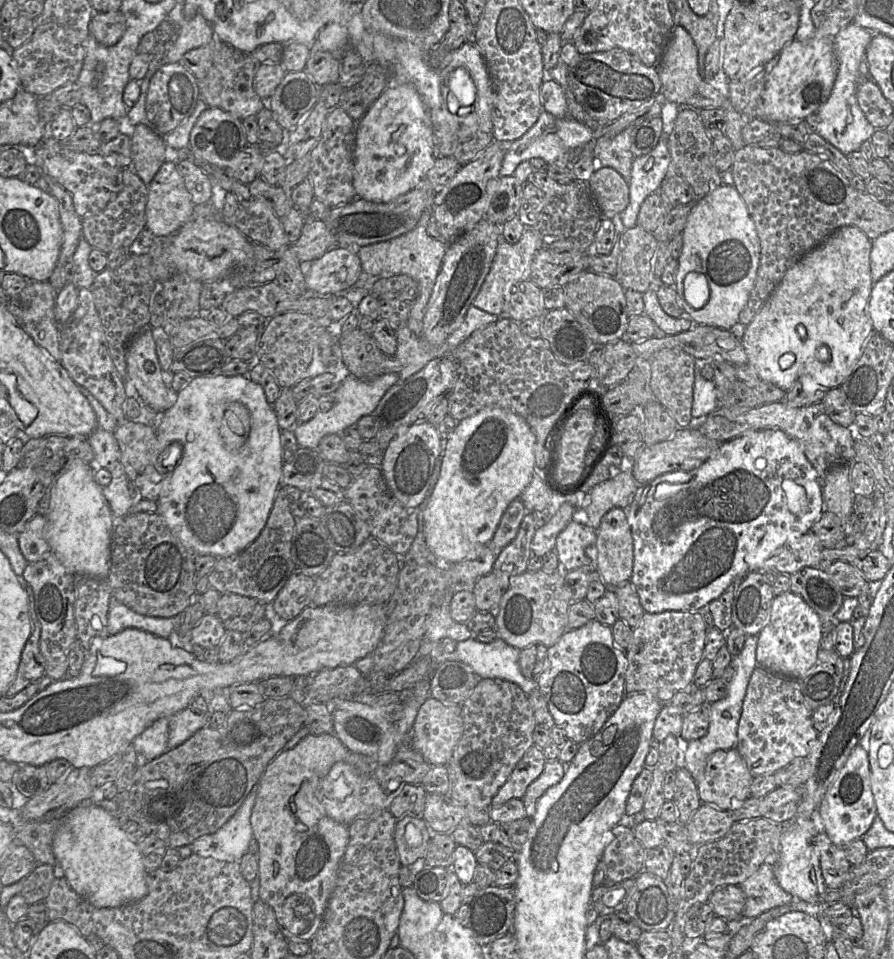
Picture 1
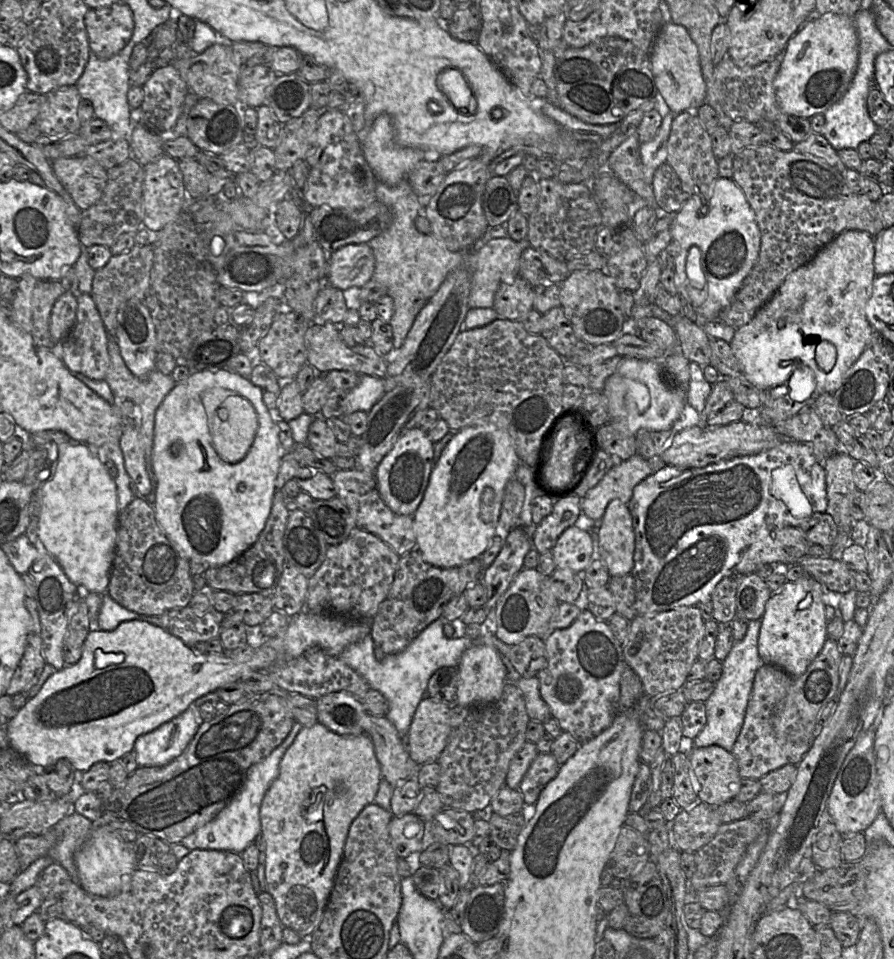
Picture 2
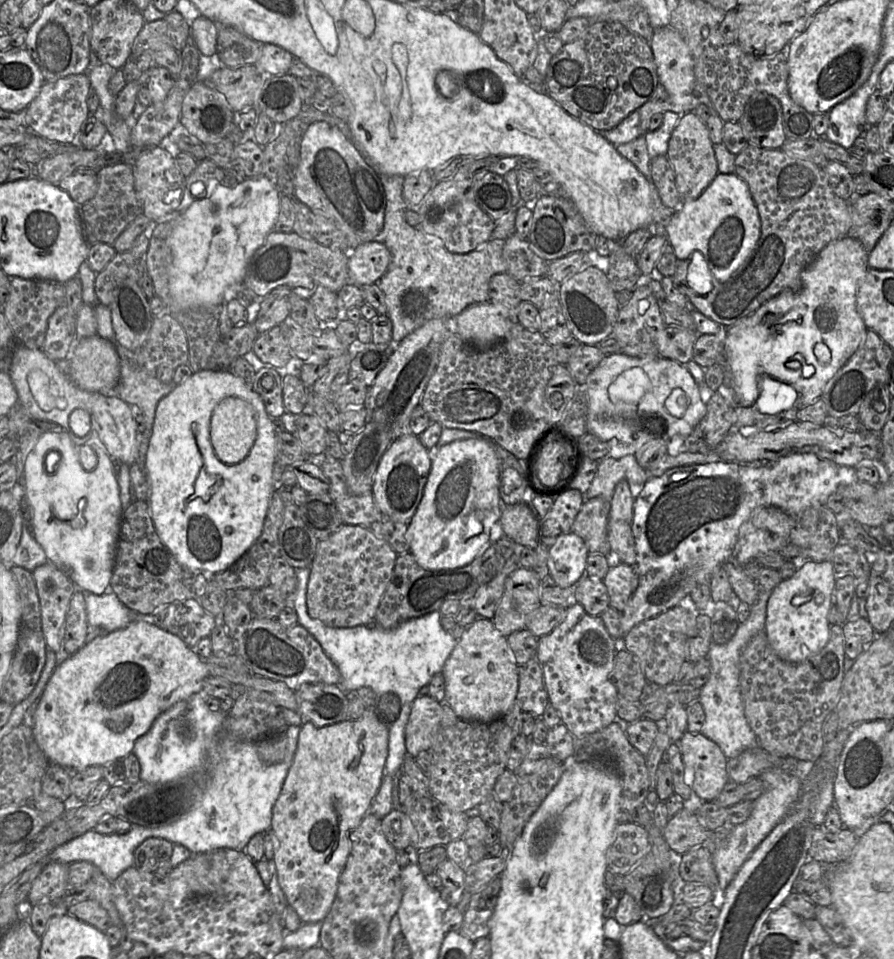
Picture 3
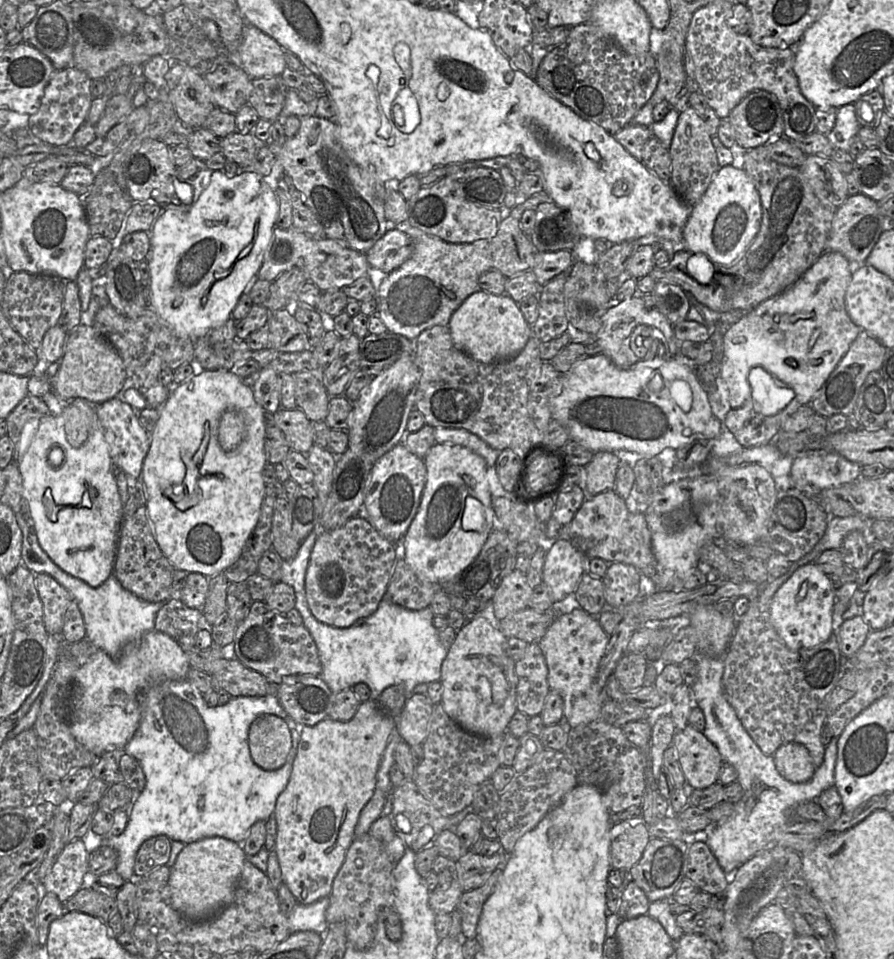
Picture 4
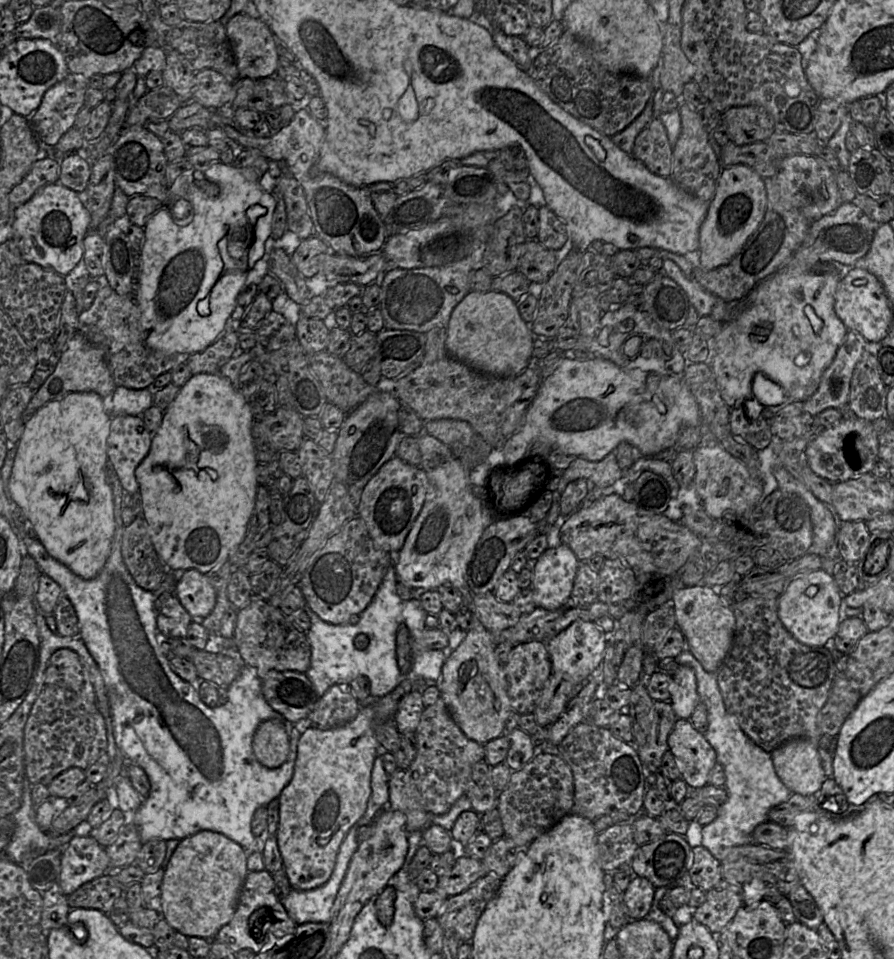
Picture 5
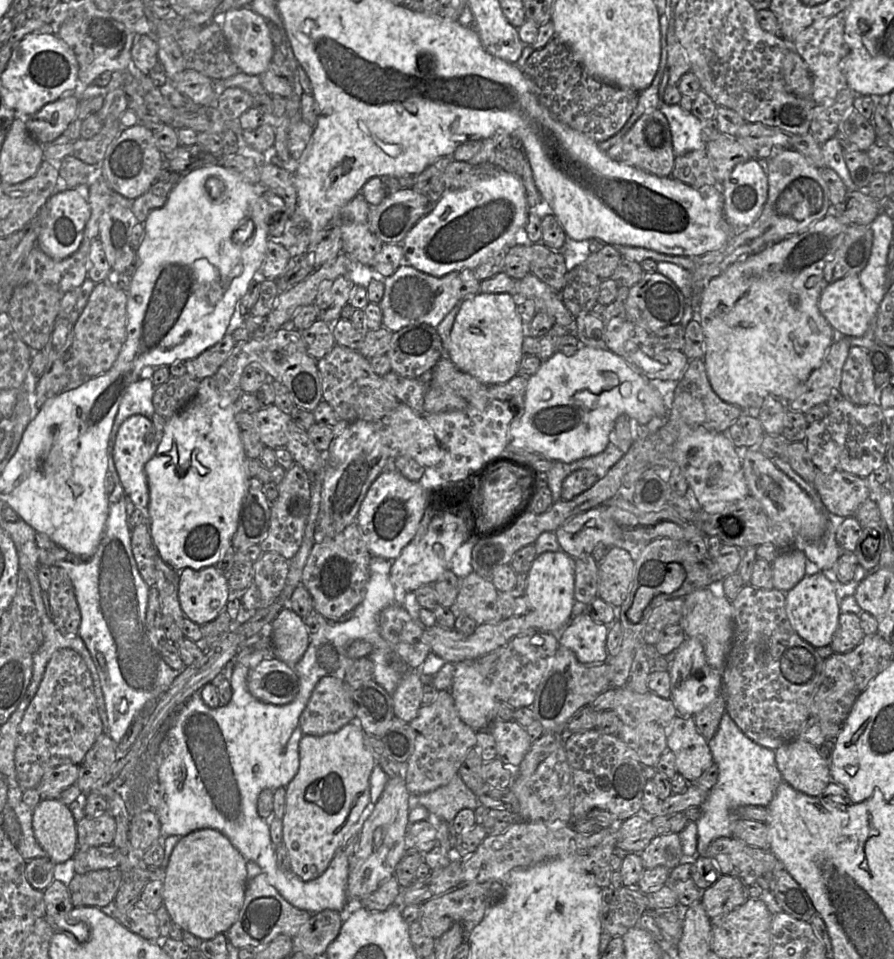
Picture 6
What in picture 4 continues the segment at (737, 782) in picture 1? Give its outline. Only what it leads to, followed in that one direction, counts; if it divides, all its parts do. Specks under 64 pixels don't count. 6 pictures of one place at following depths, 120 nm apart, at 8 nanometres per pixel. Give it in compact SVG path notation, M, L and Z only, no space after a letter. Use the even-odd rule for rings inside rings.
M692 725L675 733L672 745L689 789L700 790L718 782L724 763L717 747Z

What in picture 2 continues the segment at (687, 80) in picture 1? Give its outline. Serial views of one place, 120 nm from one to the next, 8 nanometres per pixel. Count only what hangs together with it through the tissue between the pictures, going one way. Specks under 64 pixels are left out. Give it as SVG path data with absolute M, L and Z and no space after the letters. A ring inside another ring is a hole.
M672 22L665 23L654 40L649 56L658 92L672 113L677 115L684 111L695 111L704 104L706 83L698 48L684 26Z

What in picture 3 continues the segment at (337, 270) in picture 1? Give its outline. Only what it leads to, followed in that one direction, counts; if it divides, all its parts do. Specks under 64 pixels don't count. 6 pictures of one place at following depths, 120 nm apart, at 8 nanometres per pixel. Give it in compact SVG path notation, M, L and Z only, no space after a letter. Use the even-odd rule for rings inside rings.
M370 241L350 250L348 273L350 283L357 286L374 284L386 273L391 255L385 244Z

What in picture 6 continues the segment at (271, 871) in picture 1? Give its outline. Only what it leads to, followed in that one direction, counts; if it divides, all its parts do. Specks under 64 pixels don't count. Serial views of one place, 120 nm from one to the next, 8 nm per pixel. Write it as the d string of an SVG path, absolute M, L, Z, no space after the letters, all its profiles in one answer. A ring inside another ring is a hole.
M354 718L336 732L323 736L303 735L300 740L299 769L286 786L282 833L283 844L290 860L290 870L303 881L311 881L323 875L336 852L342 848L345 834L370 802L369 778L376 763L364 743L364 736L365 733Z

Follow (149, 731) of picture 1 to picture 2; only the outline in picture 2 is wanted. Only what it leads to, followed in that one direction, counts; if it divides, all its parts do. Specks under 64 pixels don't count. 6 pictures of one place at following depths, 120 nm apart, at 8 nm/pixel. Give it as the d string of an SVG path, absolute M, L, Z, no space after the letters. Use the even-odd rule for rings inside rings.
M193 702L177 717L140 735L134 743L138 767L160 767L179 756L204 720Z

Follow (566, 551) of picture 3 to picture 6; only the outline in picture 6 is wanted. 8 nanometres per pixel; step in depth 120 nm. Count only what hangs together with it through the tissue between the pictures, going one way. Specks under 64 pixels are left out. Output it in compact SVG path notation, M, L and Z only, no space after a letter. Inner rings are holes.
M563 550L546 551L534 559L525 590L529 610L534 612L536 630L559 634L574 617L575 559Z

